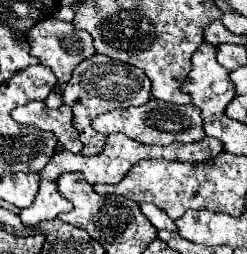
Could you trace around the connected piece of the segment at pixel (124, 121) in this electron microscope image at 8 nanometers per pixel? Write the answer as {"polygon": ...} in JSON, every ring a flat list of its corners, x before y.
{"polygon":[[151,98,147,104,139,108,123,108,123,110,113,110,107,114,101,114,93,120,93,128,105,136,121,132,141,144,159,144,167,146,171,142,197,142,205,136,203,132,203,120,201,120,201,110,193,104,169,104]]}

